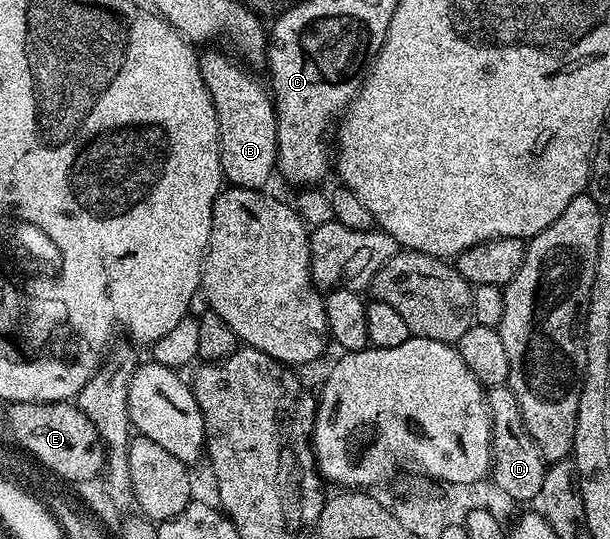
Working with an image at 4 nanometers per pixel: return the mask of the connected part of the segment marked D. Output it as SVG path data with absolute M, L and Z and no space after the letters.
M508 384L494 385L486 392L485 402L489 408L489 416L493 418L491 481L497 484L499 492L506 493L513 501L536 502L541 496L547 462L523 423L523 415L515 395L509 390Z

